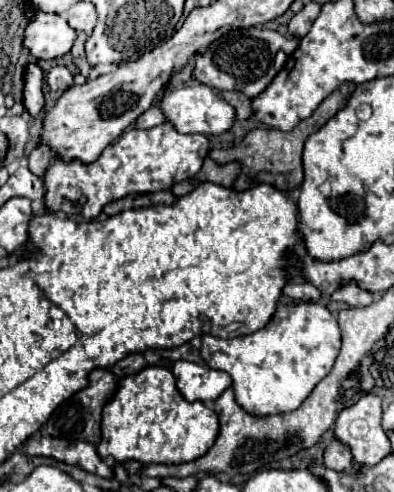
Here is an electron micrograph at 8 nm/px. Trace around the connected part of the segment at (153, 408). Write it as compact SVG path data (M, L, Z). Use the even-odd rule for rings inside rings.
M147 366L139 374L125 376L119 380L117 392L103 408L101 430L103 430L103 436L97 446L97 452L103 460L113 458L117 462L135 460L141 464L149 464L149 462L151 464L183 464L183 462L193 462L195 458L201 458L211 448L211 442L215 442L219 432L219 420L215 418L215 410L211 410L203 402L187 402L181 396L170 369Z

